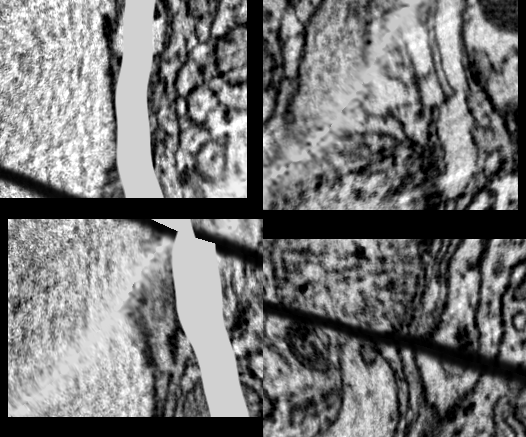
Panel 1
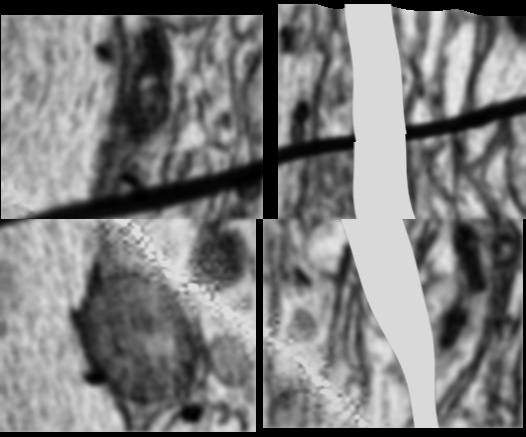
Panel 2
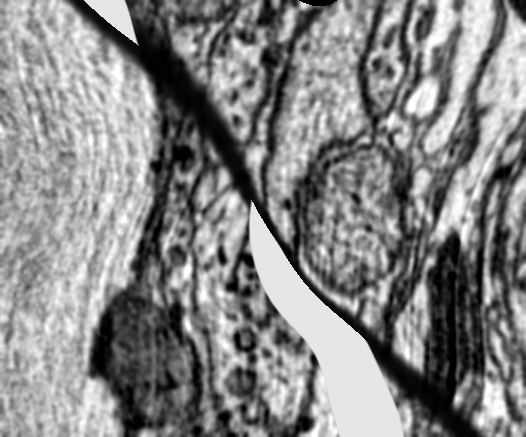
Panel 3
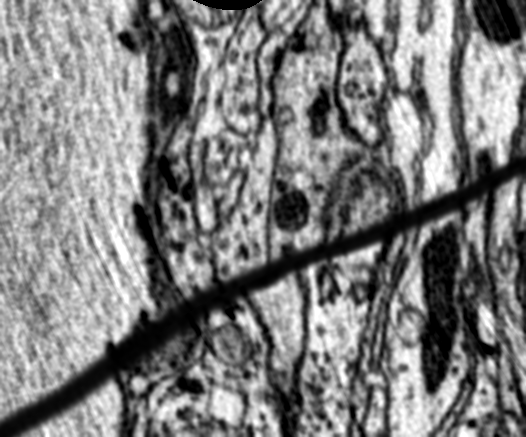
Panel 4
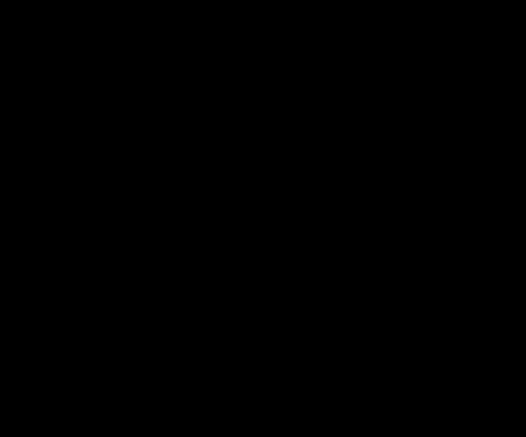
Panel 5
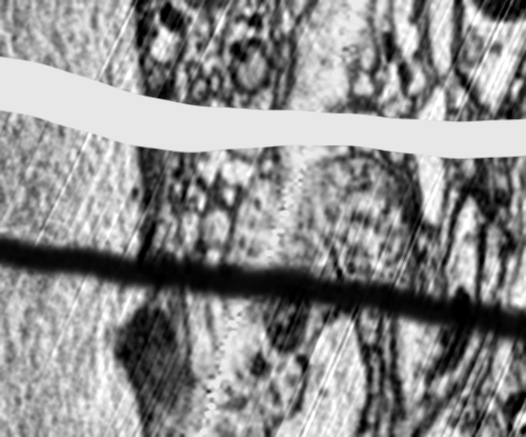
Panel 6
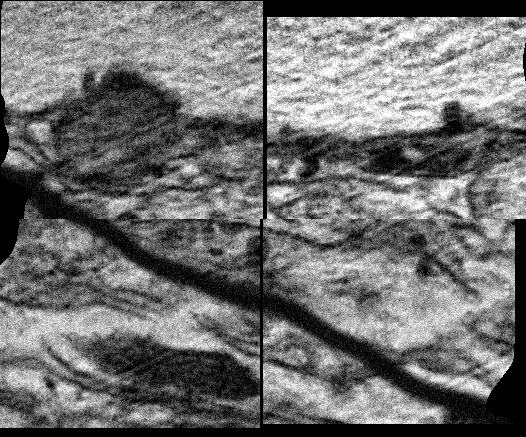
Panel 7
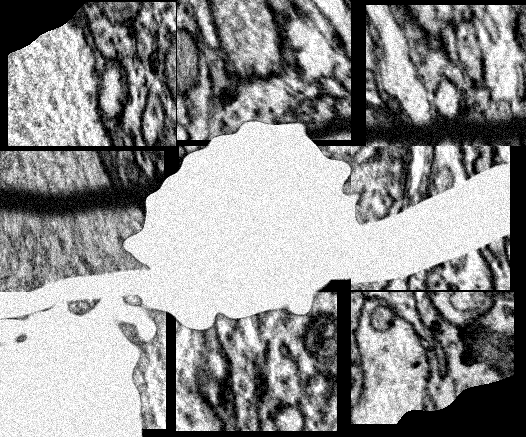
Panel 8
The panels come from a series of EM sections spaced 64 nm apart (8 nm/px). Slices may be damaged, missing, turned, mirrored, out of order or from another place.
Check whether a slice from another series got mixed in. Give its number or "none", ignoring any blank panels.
none

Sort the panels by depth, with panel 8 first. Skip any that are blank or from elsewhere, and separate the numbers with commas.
8, 1, 6, 3, 7, 4, 2

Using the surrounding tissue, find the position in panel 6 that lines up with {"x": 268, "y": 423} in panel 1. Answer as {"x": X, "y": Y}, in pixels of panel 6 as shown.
{"x": 233, "y": 416}

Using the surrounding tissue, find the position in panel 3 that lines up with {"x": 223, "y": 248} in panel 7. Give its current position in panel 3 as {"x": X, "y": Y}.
{"x": 291, "y": 237}

